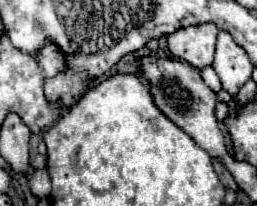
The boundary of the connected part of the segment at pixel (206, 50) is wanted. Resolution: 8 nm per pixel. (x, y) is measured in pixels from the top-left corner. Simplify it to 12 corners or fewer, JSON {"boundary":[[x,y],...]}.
{"boundary":[[214,23],[178,29],[168,49],[192,67],[212,65],[218,39]]}

